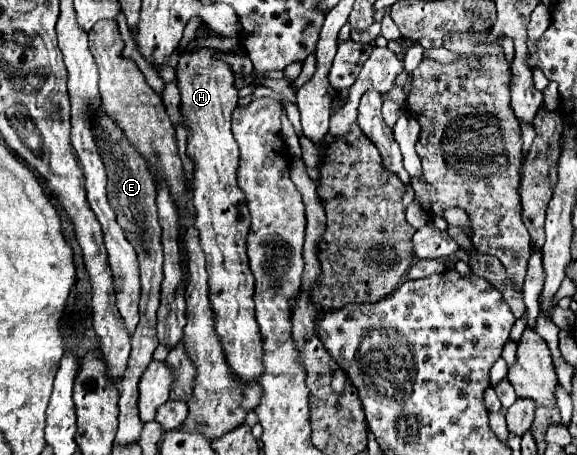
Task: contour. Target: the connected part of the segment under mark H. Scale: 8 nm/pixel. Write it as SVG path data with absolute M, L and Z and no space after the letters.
M195 50L189 54L183 54L179 58L177 76L179 76L179 88L181 88L181 110L185 116L185 124L193 128L193 136L189 138L189 156L195 160L195 178L191 180L193 186L193 202L197 208L195 228L199 230L199 244L205 252L207 262L207 274L209 274L209 300L215 314L215 332L219 336L225 362L229 364L233 376L237 376L241 382L257 382L257 378L265 372L263 368L263 336L259 332L259 324L255 320L255 304L253 304L253 274L249 268L247 258L247 234L251 224L251 214L247 210L247 200L241 188L237 186L237 166L239 166L239 146L231 134L231 112L237 108L237 88L235 88L235 76L227 68L227 64L221 64L221 60L213 60L215 50Z

